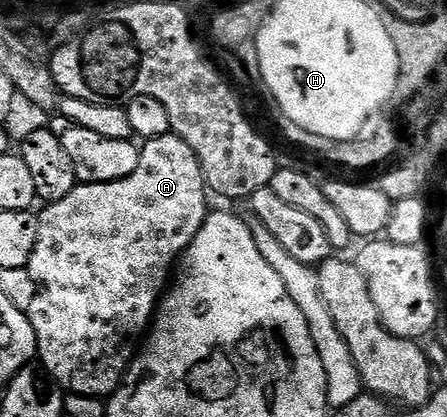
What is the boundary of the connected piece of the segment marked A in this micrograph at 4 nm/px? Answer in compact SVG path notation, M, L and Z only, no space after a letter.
M172 131L162 137L150 137L140 146L140 151L139 167L135 167L135 171L131 171L131 175L118 181L108 181L108 183L91 183L90 185L78 183L72 191L63 195L63 199L46 204L45 210L39 213L37 217L35 251L31 255L27 268L37 280L38 286L35 299L27 312L35 331L35 339L37 340L36 360L41 361L42 366L40 365L40 368L69 395L77 394L105 399L116 393L118 385L121 384L125 374L129 372L134 356L150 328L158 304L166 292L167 282L170 280L171 270L174 268L175 262L184 254L185 248L192 243L195 235L199 235L206 217L211 212L210 194L207 192L201 164L195 151L191 151L191 147L187 147L183 138L178 137Z

